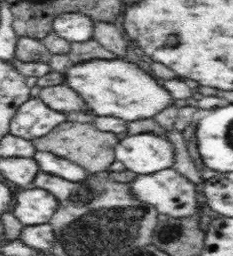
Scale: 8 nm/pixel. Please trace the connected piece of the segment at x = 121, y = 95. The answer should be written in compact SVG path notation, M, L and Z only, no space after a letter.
M122 58L90 59L82 63L70 63L62 70L62 75L66 77L63 83L68 87L74 87L74 91L80 93L80 97L96 115L120 117L131 123L136 122L136 119L154 118L154 115L174 103L170 92L156 82L156 77L147 67L126 63Z

